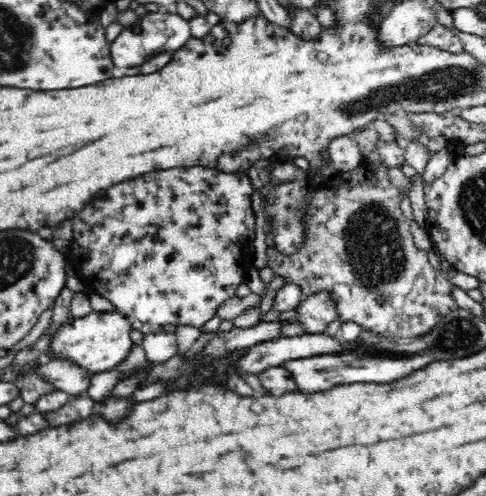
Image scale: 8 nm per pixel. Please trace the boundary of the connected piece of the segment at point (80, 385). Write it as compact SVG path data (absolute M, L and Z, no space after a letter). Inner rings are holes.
M52 360L33 365L38 373L47 378L58 391L69 397L84 397L88 394L90 381L94 374L68 360Z

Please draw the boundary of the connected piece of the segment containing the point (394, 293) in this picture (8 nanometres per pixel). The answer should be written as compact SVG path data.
M363 160L360 166L348 172L336 172L327 177L323 183L315 184L315 191L311 194L309 200L311 200L311 203L307 210L309 215L307 216L307 233L305 234L307 241L305 245L297 253L291 254L290 256L283 255L273 246L266 248L268 267L273 270L274 276L284 279L284 284L288 283L300 287L300 293L302 293L304 297L317 292L326 291L332 294L332 298L334 298L336 302L334 304L334 307L336 307L336 318L340 318L341 321L355 322L362 327L364 332L372 332L373 334L382 335L384 337L397 336L398 339L422 338L423 336L428 336L428 334L432 332L432 329L440 324L440 319L443 316L460 308L456 304L454 297L452 297L453 288L447 276L432 266L430 261L428 261L428 253L426 250L416 247L416 242L414 242L412 233L410 233L408 220L402 213L402 208L400 207L400 201L402 200L400 191L392 184L388 173L386 173L386 166L383 163L376 165Z

